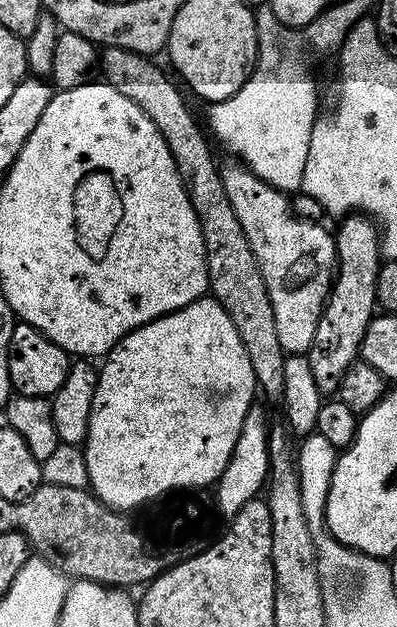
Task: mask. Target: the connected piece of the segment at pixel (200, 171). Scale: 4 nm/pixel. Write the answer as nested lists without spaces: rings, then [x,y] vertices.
[[[108,45],[100,52],[98,72],[106,84],[121,91],[125,99],[137,103],[137,107],[141,107],[141,111],[153,119],[153,127],[161,131],[161,139],[165,139],[169,155],[173,155],[173,163],[181,175],[189,203],[193,203],[193,211],[201,227],[210,296],[221,303],[229,319],[233,319],[233,327],[237,327],[237,335],[241,335],[241,343],[245,343],[245,355],[249,355],[255,383],[262,396],[264,393],[272,397],[275,403],[282,402],[285,354],[281,339],[277,339],[277,318],[273,315],[273,303],[269,299],[261,267],[253,255],[253,247],[249,247],[249,239],[245,239],[245,230],[233,211],[233,203],[229,203],[229,195],[225,195],[225,183],[221,183],[221,165],[215,162],[212,142],[204,126],[200,120],[198,123],[187,106],[179,91],[180,86],[171,82],[172,74],[167,74],[155,61],[158,60],[146,53]]]

